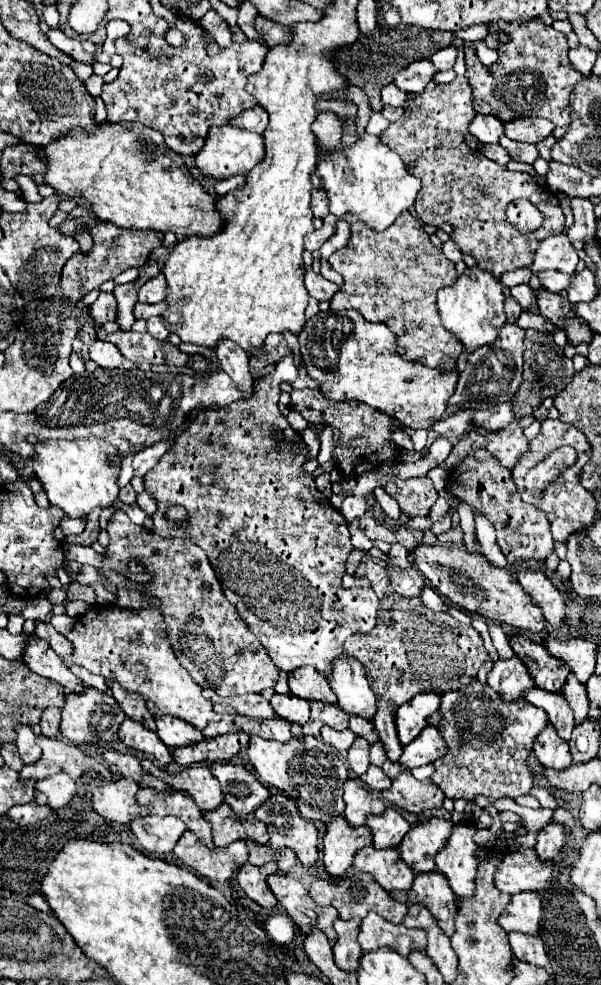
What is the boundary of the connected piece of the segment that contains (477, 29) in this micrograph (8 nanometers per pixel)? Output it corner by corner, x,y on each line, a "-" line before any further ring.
487,24
473,25
466,29
455,32
455,36
458,39
463,39
464,41
478,41
484,39
489,33
489,26

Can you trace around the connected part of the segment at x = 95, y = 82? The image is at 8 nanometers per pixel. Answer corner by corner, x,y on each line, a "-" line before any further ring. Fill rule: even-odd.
91,75
87,81
85,81
85,85
87,85
87,91
93,95
93,97
99,97
101,95
101,91
103,91
103,85
105,85
105,81
103,81
103,77
99,77
99,75

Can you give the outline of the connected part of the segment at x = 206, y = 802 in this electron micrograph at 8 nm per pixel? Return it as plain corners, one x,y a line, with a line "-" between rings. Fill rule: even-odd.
141,759
141,765
147,773
153,773
157,779
169,783
173,789
187,791
201,811
217,809
223,803
223,791
219,789
219,781
211,775
209,767
205,765
185,767
177,775
169,775
167,771
159,769
153,759

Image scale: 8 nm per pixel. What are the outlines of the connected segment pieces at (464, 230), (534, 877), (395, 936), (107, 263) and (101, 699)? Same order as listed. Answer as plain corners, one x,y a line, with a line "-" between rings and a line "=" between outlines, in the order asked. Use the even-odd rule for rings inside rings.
455,77
449,85
437,85
433,91
419,93
411,107
405,109
403,117
391,123
379,139
403,159
405,167
413,175
421,177
421,207
415,207
421,223
453,225
455,231
451,239
457,241
461,251
475,257
481,269
487,269
495,277
501,277
505,271
529,267
539,241
563,233
565,215
555,193
543,187
539,191
539,185
529,173
513,173
507,167
501,167
495,161
487,159
479,149
473,151
465,143
469,121
473,121
475,117
471,101
473,93
469,89
467,77
-
519,197
527,197
535,205
541,203
539,211
545,219
535,233
517,233
505,217
505,207
509,205
509,201
=
519,849
501,861
495,875
499,891
513,895
523,891
543,891
555,873
553,861
541,861
533,849
=
373,911
359,925
357,939
363,951
373,951
387,945
403,957
407,957
411,949
426,949
427,946
427,935
423,929
409,929
401,923
393,925
=
103,221
91,227
89,233
93,235
93,249
87,255
77,253
69,263
65,263
61,273
61,289
69,301
79,301
83,297
79,289
89,293
91,289
103,285
107,279
115,279
119,273
131,267
143,267
151,251
163,245
161,231
131,231
131,229
121,229
117,225
109,225
=
87,687
85,693
69,693
65,697
65,705
61,709
61,735
75,745
113,741
123,719
125,719
125,713
121,713
121,707
111,695
99,693
97,689

